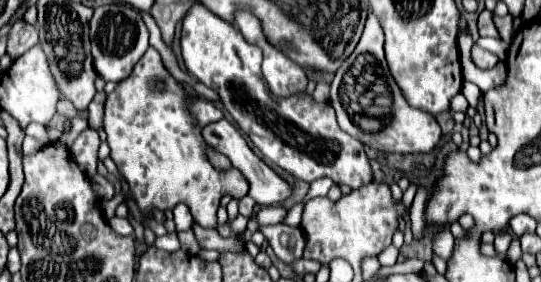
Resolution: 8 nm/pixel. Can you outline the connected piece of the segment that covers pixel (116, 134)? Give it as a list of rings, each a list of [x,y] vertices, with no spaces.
[[[148,48],[132,74],[108,94],[104,130],[108,134],[110,158],[126,178],[146,216],[150,216],[154,206],[166,210],[184,202],[196,224],[216,228],[220,198],[230,194],[240,200],[248,192],[248,182],[236,168],[220,172],[208,162],[204,154],[206,142],[186,108],[184,96],[184,88],[164,68],[160,54]]]

